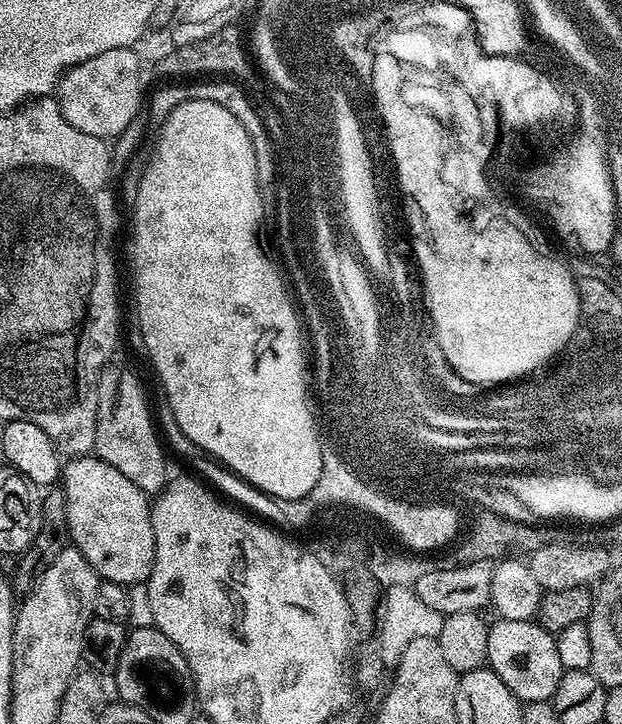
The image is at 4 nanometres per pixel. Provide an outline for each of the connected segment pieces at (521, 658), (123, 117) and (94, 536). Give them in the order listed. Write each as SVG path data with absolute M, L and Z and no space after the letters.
M497 619L488 629L487 667L492 669L502 682L521 702L551 700L554 690L566 669L558 658L558 646L553 633L547 632L535 619Z
M132 48L106 50L106 54L86 58L86 62L76 64L61 76L54 96L74 130L94 134L94 138L99 140L111 141L122 134L132 119L141 115L142 101L146 96L146 76L140 73L140 60L134 53Z
M95 454L69 459L62 468L62 487L66 498L68 536L71 543L90 562L101 580L118 582L125 586L143 584L152 573L156 539L152 529L152 509L149 493L143 492L126 474L114 470L106 461Z

